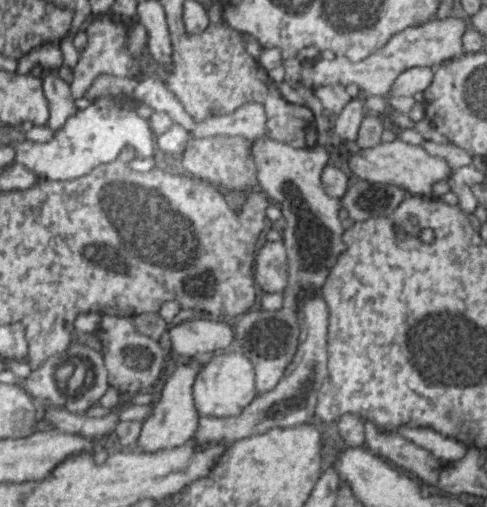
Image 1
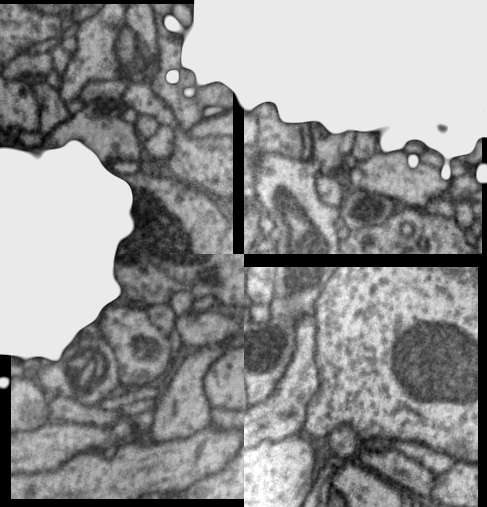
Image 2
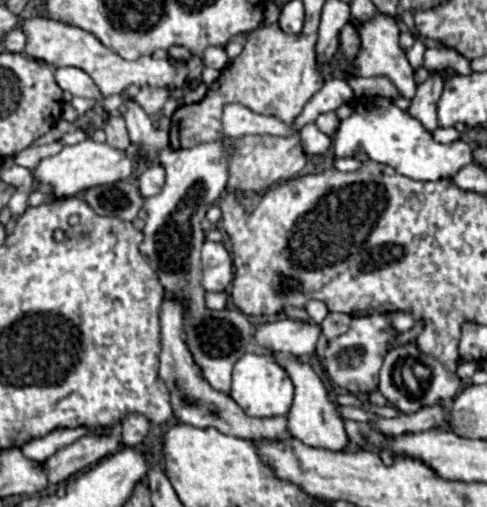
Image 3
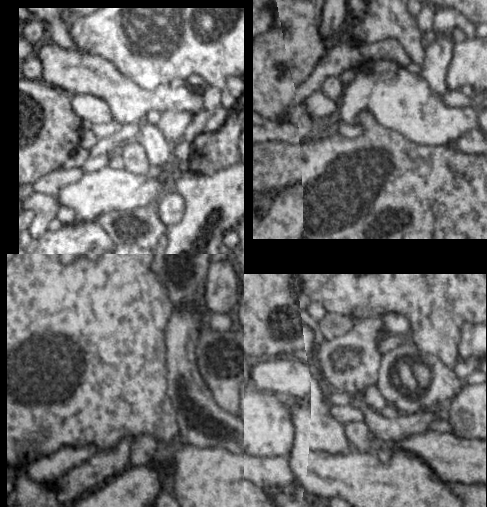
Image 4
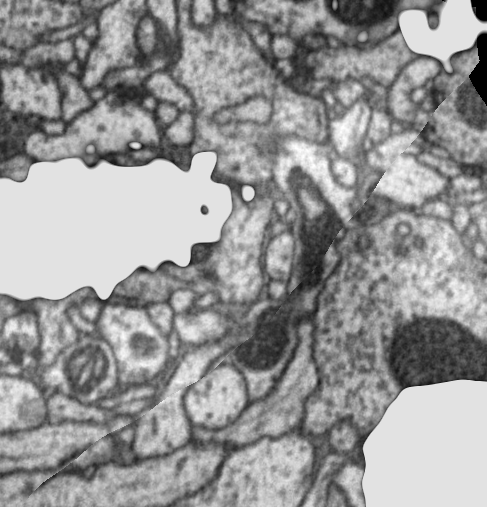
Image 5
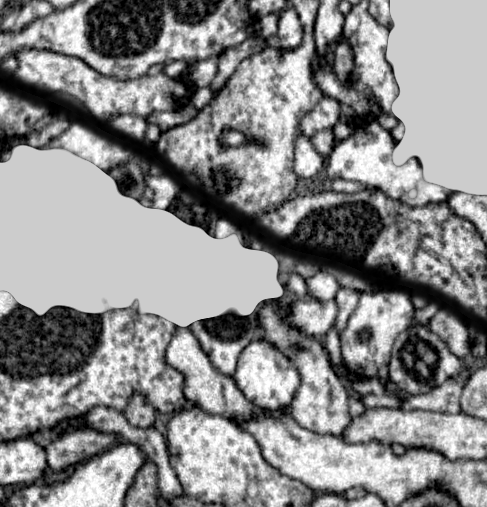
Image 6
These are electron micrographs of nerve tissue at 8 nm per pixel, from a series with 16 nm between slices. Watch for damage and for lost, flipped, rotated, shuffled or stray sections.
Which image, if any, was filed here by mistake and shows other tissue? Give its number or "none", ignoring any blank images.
none

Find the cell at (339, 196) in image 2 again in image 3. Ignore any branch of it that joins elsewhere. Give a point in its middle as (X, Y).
(152, 182)

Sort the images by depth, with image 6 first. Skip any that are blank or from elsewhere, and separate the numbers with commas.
6, 5, 2, 3, 1, 4

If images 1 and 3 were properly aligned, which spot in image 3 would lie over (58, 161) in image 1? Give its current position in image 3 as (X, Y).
(428, 161)

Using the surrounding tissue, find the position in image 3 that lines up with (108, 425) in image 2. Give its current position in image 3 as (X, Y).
(389, 433)

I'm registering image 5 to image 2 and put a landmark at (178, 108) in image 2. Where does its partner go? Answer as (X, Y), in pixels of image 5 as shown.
(199, 95)

